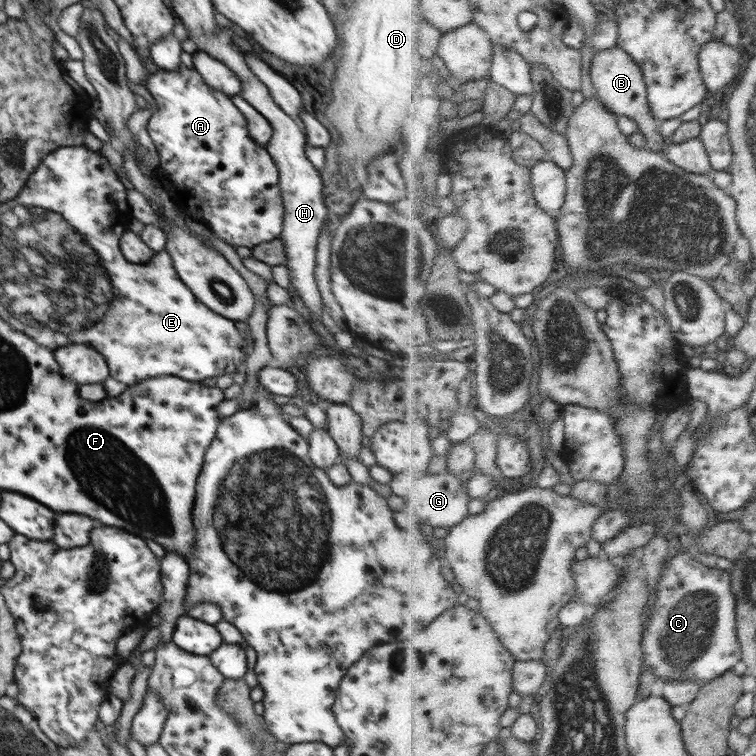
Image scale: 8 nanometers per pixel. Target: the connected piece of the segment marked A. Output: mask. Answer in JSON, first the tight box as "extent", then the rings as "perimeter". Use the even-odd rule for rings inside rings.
{"extent":[145,63,284,250],"perimeter":[[[182,63],[176,70],[160,69],[158,72],[154,72],[154,74],[149,74],[145,86],[157,103],[157,110],[153,112],[150,120],[148,120],[146,128],[160,157],[158,170],[166,172],[166,174],[176,182],[179,193],[175,201],[181,214],[188,220],[193,217],[200,219],[202,222],[206,223],[212,233],[233,248],[242,246],[252,250],[254,246],[262,244],[262,242],[269,242],[270,240],[279,238],[282,232],[282,225],[284,224],[284,204],[282,204],[282,194],[280,194],[280,188],[278,186],[278,168],[276,168],[270,153],[250,137],[246,117],[240,112],[239,108],[236,108],[231,97],[208,86],[196,69],[189,69]]]}

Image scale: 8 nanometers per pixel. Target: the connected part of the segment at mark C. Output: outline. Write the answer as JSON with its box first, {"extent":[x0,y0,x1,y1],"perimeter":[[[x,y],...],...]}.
{"extent":[645,547,745,683],"perimeter":[[[683,547],[666,563],[656,590],[656,608],[645,630],[645,665],[650,665],[662,680],[700,679],[700,683],[712,682],[721,677],[745,658],[741,639],[737,630],[738,598],[733,590],[732,570],[722,570],[706,566],[693,557]]]}

